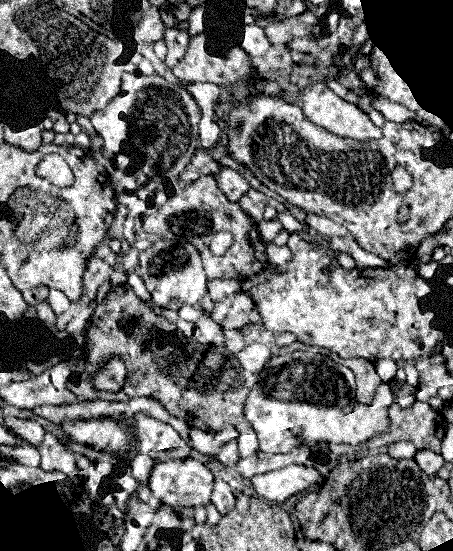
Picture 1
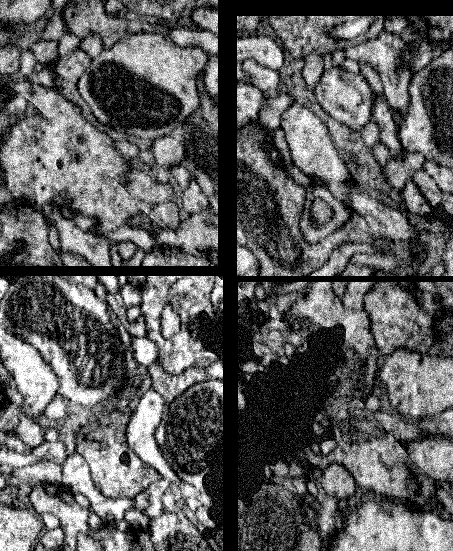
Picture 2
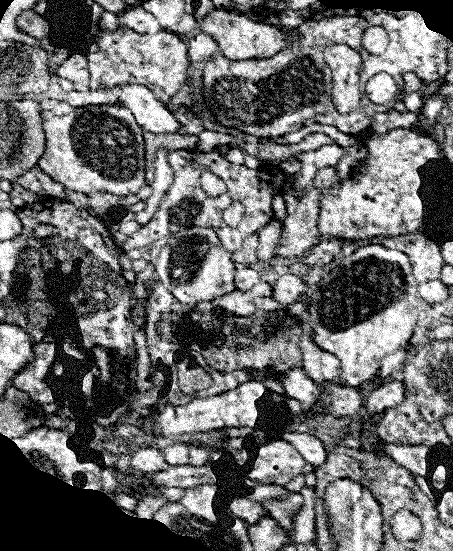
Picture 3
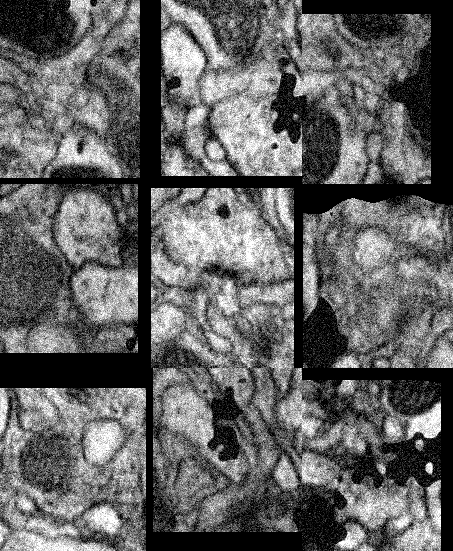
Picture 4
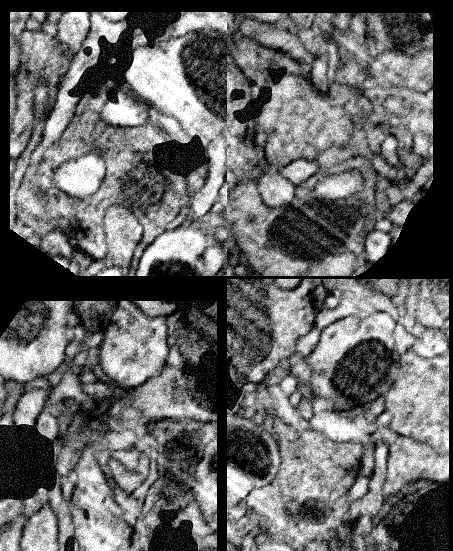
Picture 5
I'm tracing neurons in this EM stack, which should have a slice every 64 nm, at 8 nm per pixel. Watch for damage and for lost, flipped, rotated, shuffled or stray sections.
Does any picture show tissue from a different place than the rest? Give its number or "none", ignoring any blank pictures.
none

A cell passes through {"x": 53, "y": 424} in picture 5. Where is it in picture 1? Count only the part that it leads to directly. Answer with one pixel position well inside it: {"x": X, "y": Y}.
{"x": 32, "y": 433}

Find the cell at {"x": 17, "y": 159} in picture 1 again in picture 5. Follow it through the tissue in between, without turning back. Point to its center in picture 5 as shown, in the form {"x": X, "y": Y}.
{"x": 231, "y": 327}

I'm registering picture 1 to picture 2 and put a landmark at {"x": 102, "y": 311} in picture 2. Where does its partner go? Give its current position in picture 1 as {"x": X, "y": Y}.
{"x": 293, "y": 197}

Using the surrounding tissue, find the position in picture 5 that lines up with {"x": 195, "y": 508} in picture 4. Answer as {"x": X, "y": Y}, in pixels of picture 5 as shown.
{"x": 139, "y": 447}

